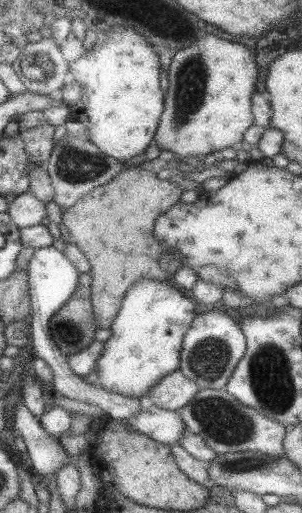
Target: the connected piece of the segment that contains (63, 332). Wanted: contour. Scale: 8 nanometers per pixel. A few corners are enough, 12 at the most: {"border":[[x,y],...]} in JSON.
{"border":[[91,273],[49,321],[63,355],[95,342]]}

